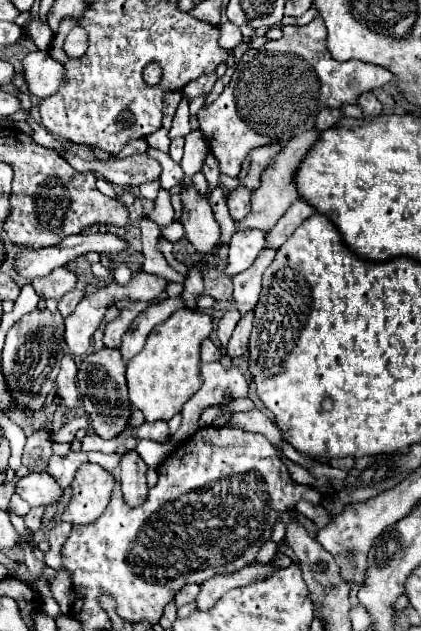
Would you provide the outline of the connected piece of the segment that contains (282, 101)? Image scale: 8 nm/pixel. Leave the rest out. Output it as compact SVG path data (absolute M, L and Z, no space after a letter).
M315 17L309 25L283 27L283 37L279 41L271 41L261 49L249 49L241 63L237 63L235 73L223 93L205 109L199 111L199 127L205 133L205 139L211 147L211 153L219 161L221 173L229 177L237 177L243 159L251 153L251 149L271 145L271 143L287 143L291 137L305 133L315 127L317 113L325 107L339 109L341 105L353 105L361 93L379 89L393 81L395 75L389 69L383 69L375 63L363 61L347 61L339 63L327 51L327 31L321 17Z

